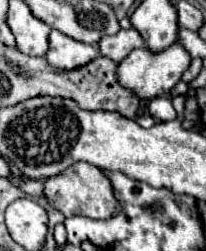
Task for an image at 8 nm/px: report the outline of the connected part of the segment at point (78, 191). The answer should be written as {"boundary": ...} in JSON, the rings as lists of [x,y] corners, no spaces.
{"boundary":[[[76,163],[68,167],[64,173],[46,179],[44,183],[44,195],[50,201],[50,205],[58,211],[62,211],[66,217],[84,215],[90,219],[110,219],[118,209],[118,199],[114,197],[114,189],[110,185],[110,179],[104,175],[102,169],[90,165],[90,163]]]}

